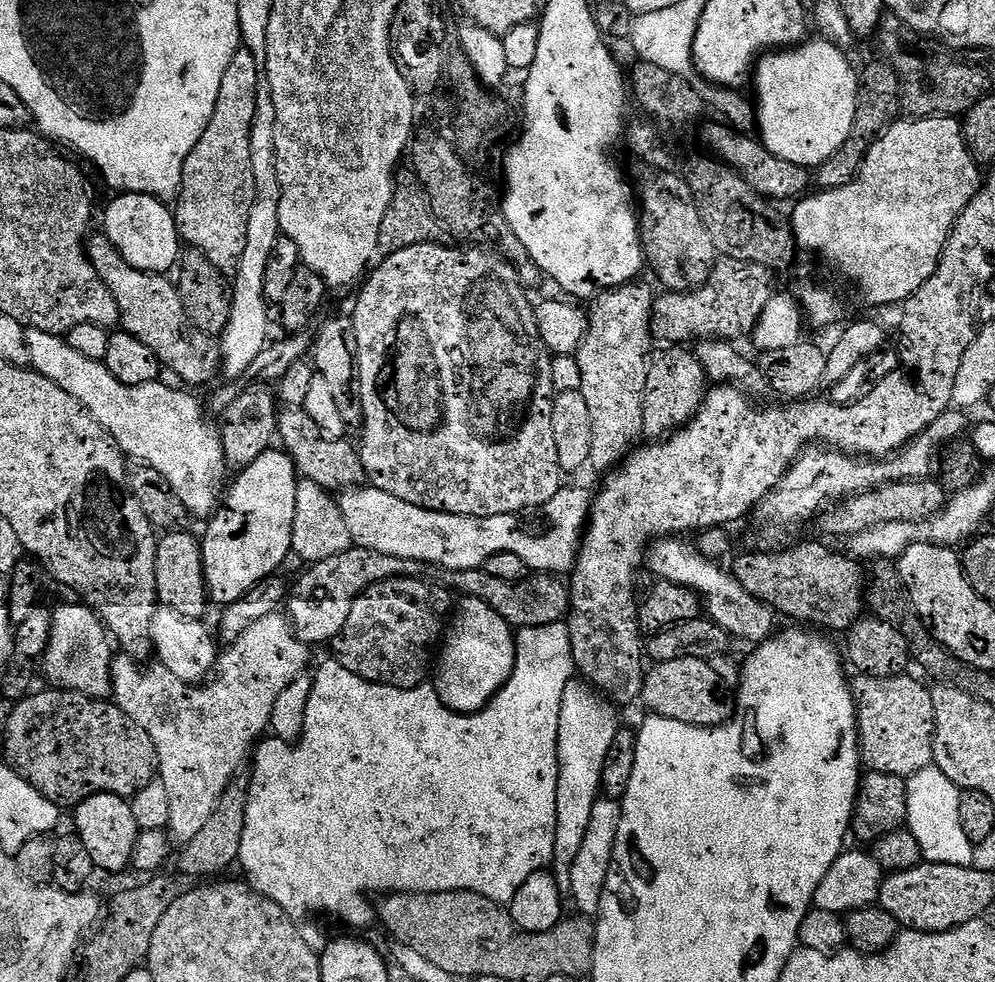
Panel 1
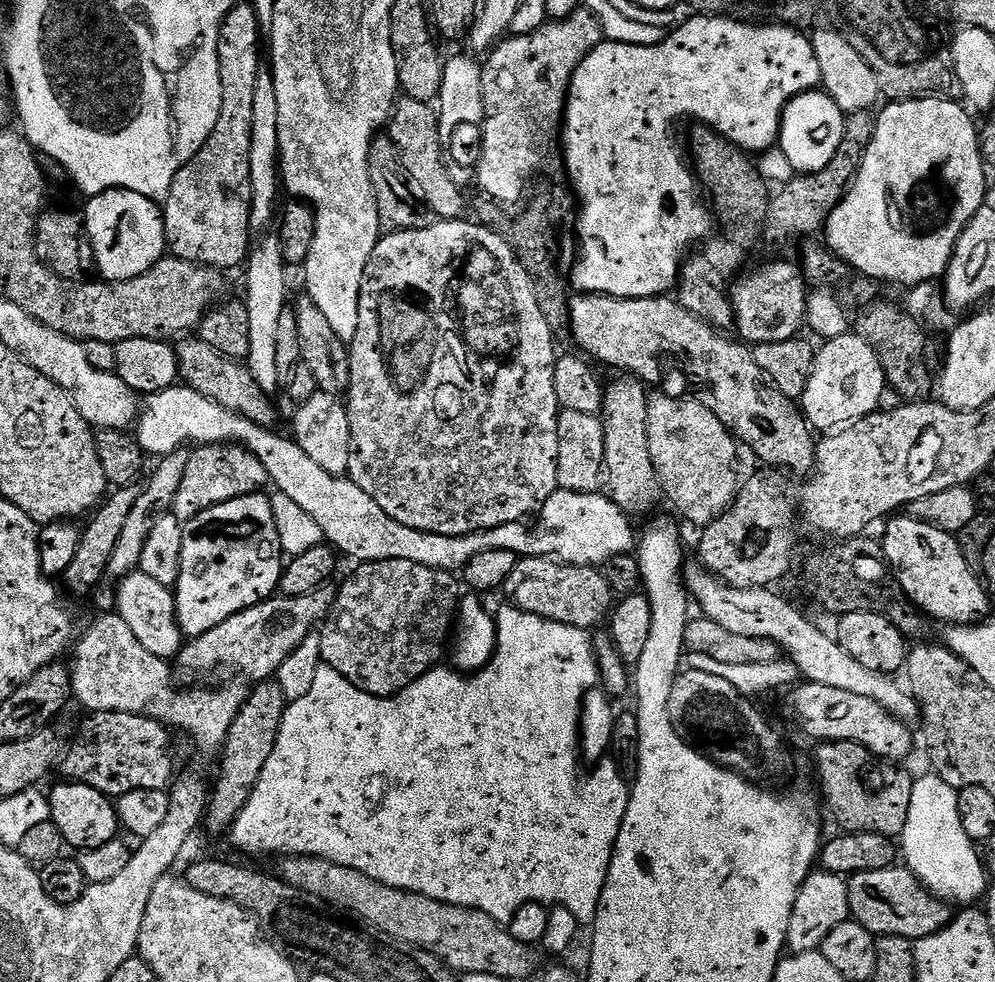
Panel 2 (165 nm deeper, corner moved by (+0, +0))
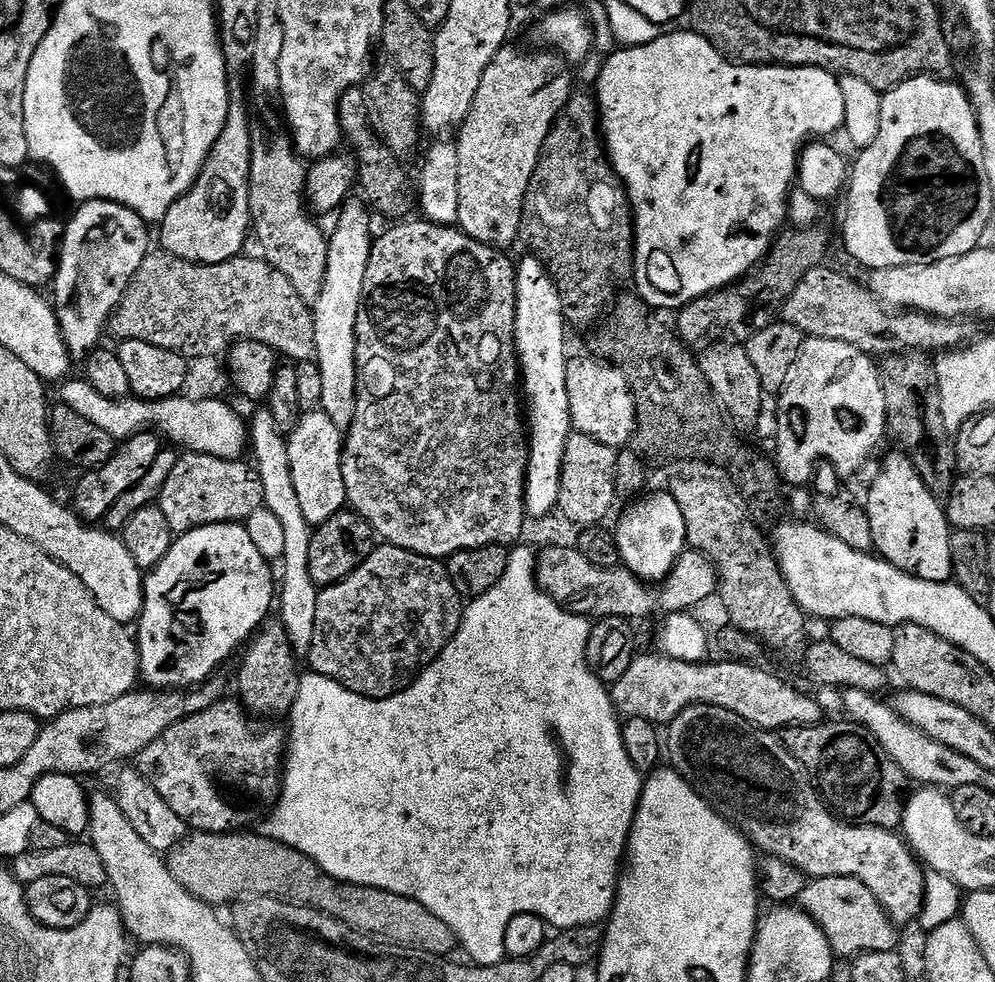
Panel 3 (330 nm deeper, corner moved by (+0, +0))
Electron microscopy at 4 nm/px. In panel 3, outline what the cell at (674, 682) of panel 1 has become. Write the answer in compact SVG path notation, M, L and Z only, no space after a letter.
M691 704L682 714L674 717L671 724L666 728L666 756L670 759L671 767L675 768L716 811L721 812L726 819L736 825L753 845L761 853L769 856L777 856L786 862L790 862L798 870L802 870L805 876L809 878L830 878L831 876L850 876L858 878L878 898L878 902L886 910L886 914L892 919L892 923L897 926L903 926L911 922L919 921L920 911L924 906L924 881L925 869L915 852L908 847L903 835L897 834L890 828L867 828L865 824L849 824L837 818L830 811L827 803L822 799L819 792L816 791L811 780L808 779L808 773L803 766L786 750L786 746L781 742L779 735L775 731L766 728L755 728L746 718L738 718L738 714L730 714L730 710L722 710L722 706L710 706L709 704Z

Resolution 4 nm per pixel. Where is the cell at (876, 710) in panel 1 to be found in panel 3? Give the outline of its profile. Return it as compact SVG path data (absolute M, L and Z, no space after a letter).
M667 654L659 655L637 655L630 670L626 670L626 674L611 685L612 702L621 717L646 718L657 726L667 726L691 704L709 704L722 706L722 710L730 710L730 714L738 714L738 718L746 718L746 722L755 728L783 730L821 723L818 701L783 684L774 673L756 668L760 666L755 663L733 662L724 658L719 661L721 664L691 664L670 658Z

